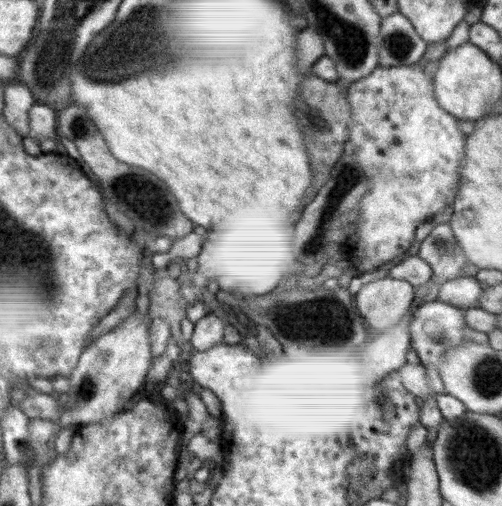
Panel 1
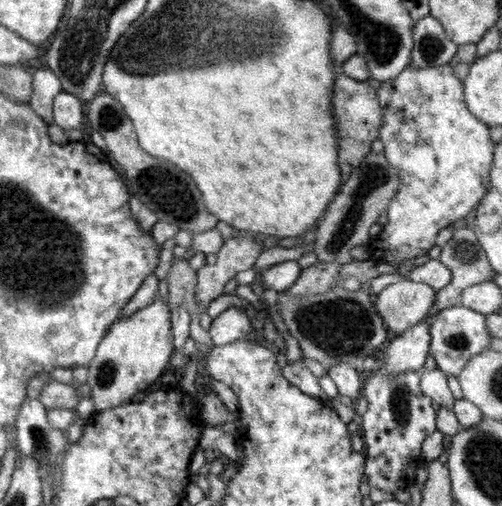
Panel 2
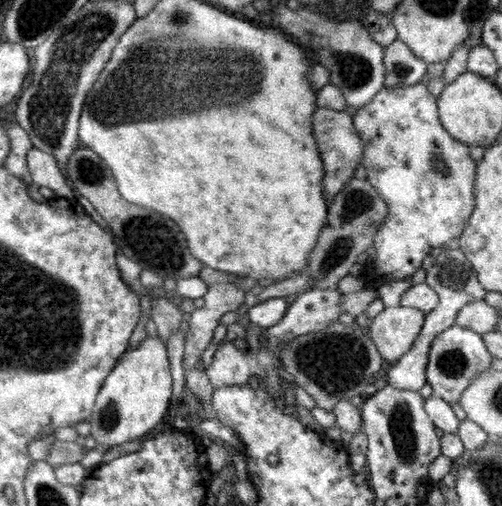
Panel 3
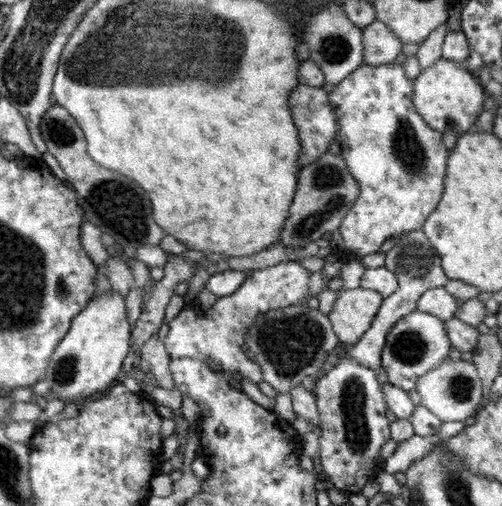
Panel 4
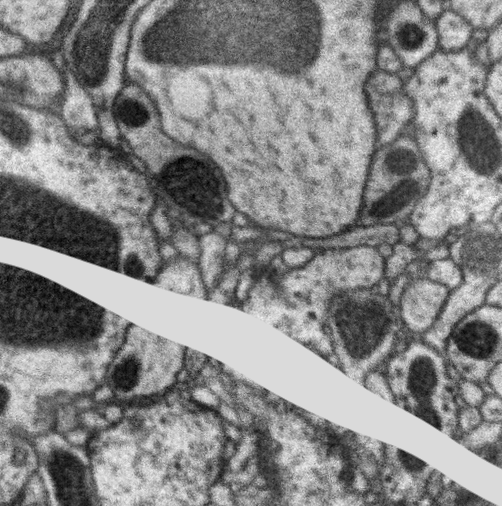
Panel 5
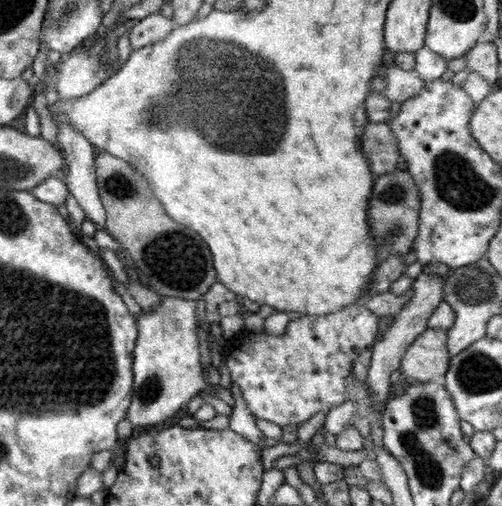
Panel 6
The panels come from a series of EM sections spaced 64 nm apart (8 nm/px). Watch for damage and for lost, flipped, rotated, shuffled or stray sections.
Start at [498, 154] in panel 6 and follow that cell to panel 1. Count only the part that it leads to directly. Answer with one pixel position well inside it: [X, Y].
[467, 84]

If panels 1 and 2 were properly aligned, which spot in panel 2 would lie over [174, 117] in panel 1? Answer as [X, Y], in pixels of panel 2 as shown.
[201, 110]

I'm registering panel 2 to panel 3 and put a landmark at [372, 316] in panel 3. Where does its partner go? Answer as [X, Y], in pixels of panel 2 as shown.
[382, 289]

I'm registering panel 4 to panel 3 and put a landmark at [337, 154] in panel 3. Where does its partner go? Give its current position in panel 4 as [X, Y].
[306, 130]

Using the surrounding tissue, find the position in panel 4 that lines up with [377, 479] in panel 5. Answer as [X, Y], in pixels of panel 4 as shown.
[324, 465]

